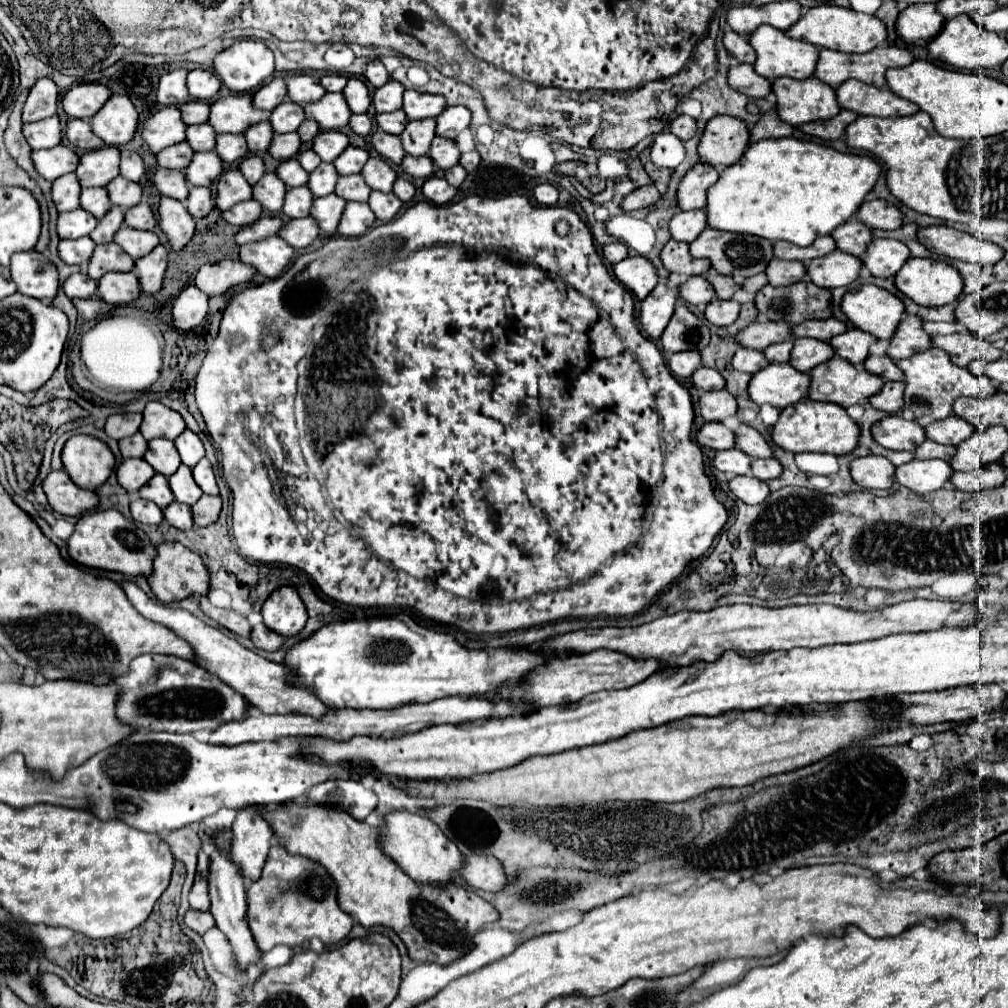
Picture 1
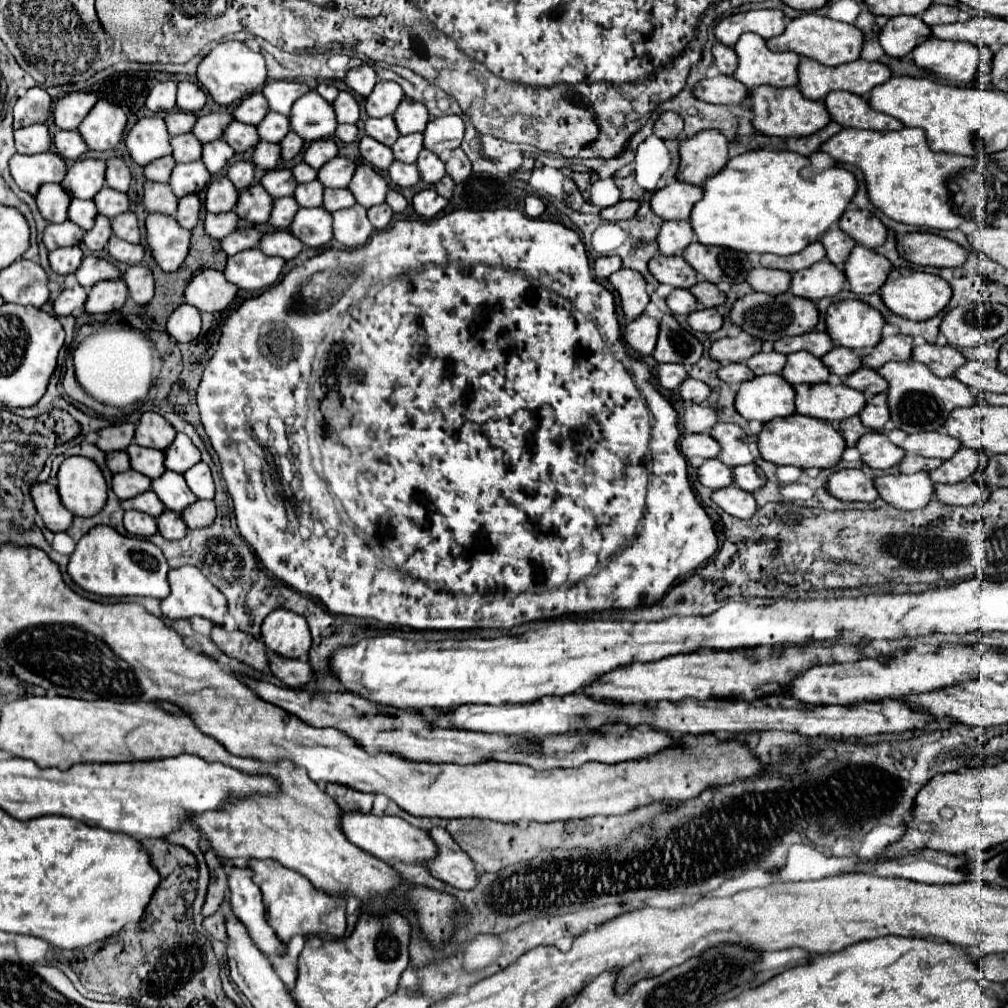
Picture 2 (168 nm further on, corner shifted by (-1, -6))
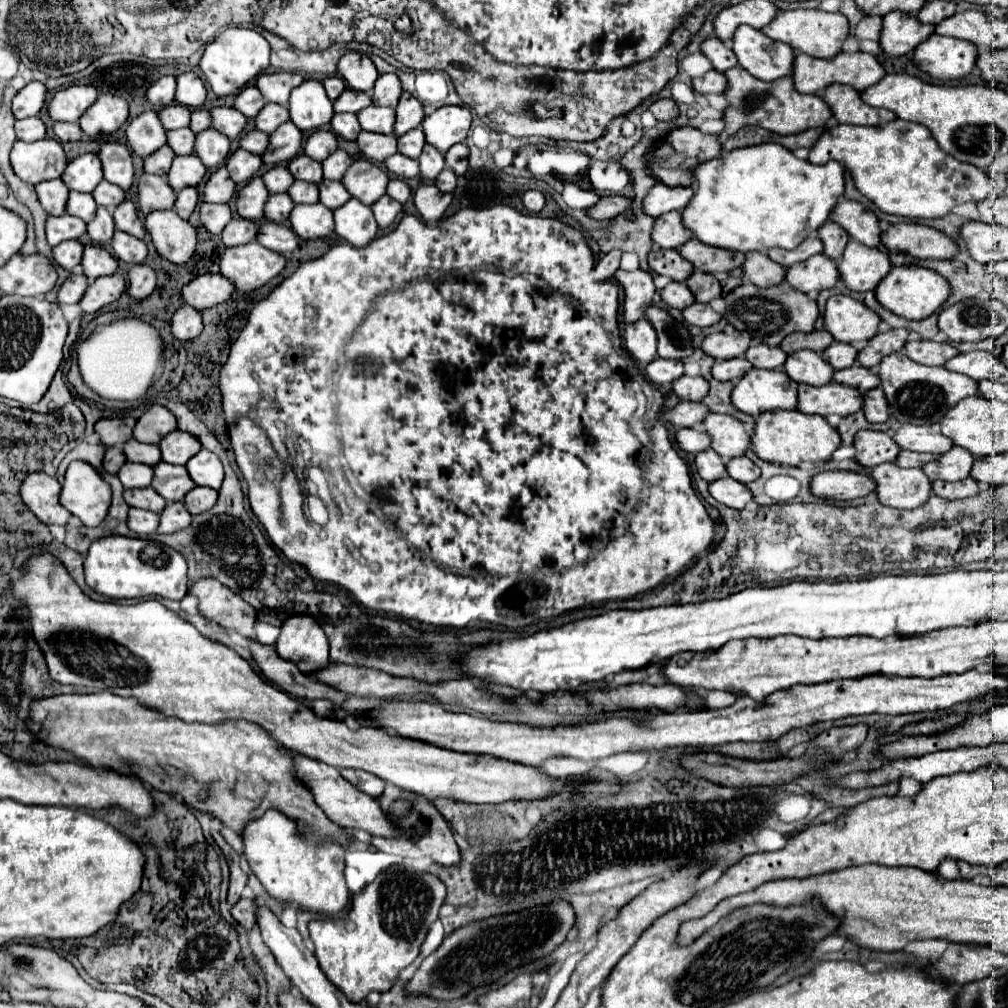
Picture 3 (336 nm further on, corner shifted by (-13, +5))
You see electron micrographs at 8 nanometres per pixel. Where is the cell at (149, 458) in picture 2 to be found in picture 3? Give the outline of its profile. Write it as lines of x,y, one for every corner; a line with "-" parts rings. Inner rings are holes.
134,438
122,446
122,452
128,462
140,462
148,466
156,466
160,462
160,450
156,444
142,444

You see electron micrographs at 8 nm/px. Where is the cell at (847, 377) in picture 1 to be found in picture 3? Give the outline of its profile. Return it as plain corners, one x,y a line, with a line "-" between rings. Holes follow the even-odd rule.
830,382
826,386
798,386
798,410
804,414
850,416
862,408
862,394
856,388

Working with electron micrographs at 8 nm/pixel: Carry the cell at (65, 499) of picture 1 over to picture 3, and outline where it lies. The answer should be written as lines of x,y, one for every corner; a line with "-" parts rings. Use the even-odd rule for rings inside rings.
32,472
24,478
20,486
22,502
34,512
34,516
44,524
66,526
70,512
60,506
60,482
44,472

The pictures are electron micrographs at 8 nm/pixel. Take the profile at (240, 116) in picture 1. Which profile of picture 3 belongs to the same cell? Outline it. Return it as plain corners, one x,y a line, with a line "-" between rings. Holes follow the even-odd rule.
204,108
194,110
192,116
190,116
190,126
188,128
194,130
196,134
202,132
202,130
206,130
206,128
210,128
210,112
204,110

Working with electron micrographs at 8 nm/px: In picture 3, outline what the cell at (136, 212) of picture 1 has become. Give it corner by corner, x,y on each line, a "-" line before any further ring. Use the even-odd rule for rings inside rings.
124,200
122,204
116,206
116,210
114,210
114,224
118,226
118,230
122,230
122,232
126,232
126,234
130,234
134,238
142,240
146,236
144,224
140,222
136,206
130,200

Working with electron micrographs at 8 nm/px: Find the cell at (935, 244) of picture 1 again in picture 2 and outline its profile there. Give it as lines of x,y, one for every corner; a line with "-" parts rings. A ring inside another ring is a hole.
922,231
898,239
898,251
904,259
928,267
960,267
966,263
966,253
970,253
946,237

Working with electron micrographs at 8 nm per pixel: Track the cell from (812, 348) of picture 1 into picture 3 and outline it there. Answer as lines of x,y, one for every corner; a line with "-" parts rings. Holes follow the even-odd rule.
800,350
786,358
784,372
790,380
798,384
810,384
810,386
824,386
832,380
834,370
830,364
826,364
816,352
812,350

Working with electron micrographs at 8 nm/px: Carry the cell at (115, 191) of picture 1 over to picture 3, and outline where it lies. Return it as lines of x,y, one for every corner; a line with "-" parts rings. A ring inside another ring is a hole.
102,180
102,182
92,190
92,198
96,200
96,204
102,204
102,206
106,206
106,208
112,210
112,208
116,208
120,202
124,202
126,194
124,194
118,186

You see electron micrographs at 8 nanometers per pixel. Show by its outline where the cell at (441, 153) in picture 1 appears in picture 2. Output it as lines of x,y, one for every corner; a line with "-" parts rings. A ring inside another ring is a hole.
428,149
420,151
416,167
420,171
422,181
426,181
426,183
438,183
446,175
446,163
438,155
428,153

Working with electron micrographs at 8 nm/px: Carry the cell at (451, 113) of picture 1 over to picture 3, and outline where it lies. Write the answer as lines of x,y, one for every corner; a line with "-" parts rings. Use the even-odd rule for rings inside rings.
442,106
442,108
434,110
432,114
428,114
428,116
422,120
422,130
424,130
426,142
444,154
444,152
448,152
454,144
466,140
466,134
468,134
468,130
470,130
470,122
472,122
472,114
470,114
470,110
468,110
466,106

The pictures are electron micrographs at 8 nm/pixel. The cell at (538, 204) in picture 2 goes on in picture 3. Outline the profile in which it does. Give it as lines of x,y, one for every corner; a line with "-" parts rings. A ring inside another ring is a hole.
528,190
528,192
522,196
522,204
524,204
524,210
526,210
528,214
538,214
538,212
544,208
546,200
544,200
544,194
542,194
542,192
538,192
538,190

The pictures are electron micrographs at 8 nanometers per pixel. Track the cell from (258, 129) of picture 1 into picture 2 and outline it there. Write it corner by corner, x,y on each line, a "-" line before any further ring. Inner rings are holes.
232,121
224,133
224,139
234,147
236,153
244,153
254,149
258,145
258,129
254,125
242,125
238,121

